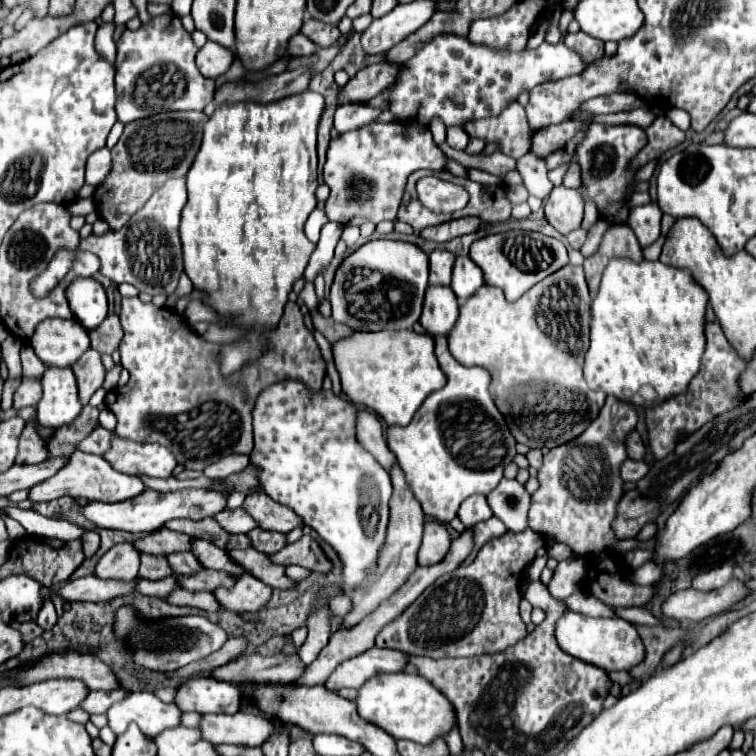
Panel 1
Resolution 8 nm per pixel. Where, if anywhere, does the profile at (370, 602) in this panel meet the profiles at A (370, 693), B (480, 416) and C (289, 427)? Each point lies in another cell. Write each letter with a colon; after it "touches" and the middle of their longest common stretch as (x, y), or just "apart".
A: apart
B: touches (411, 490)
C: touches (385, 536)

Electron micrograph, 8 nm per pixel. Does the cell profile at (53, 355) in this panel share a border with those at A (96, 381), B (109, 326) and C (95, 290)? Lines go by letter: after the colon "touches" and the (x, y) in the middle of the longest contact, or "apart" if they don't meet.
A: touches (80, 357)
B: touches (89, 339)
C: touches (81, 324)

